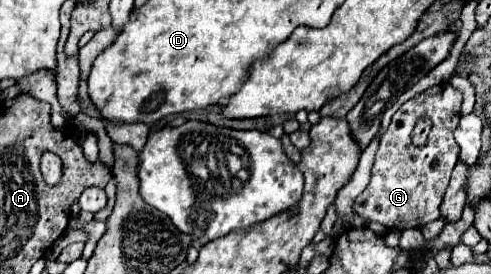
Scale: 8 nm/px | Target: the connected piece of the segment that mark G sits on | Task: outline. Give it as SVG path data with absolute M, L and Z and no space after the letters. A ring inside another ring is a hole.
M441 83L415 95L395 111L389 129L379 141L371 181L353 203L355 213L387 229L421 229L423 225L439 219L439 205L459 155L453 131L461 117L461 99L463 97L455 87ZM425 115L433 121L429 141L425 147L413 147L411 131L415 121Z

